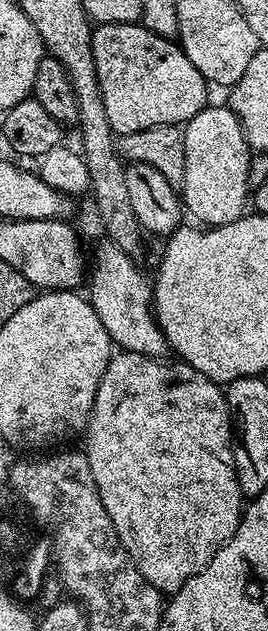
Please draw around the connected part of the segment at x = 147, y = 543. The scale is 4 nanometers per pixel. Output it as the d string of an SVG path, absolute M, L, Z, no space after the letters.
M115 351L108 362L108 370L104 370L104 378L94 395L94 405L90 411L90 423L84 429L86 445L84 451L88 458L88 466L92 478L96 482L96 490L100 502L104 502L104 510L108 510L108 518L112 518L112 526L120 538L120 542L126 548L126 553L132 558L136 570L152 582L159 592L173 594L180 590L188 578L200 574L208 566L210 559L236 534L238 524L242 520L244 511L244 497L240 490L240 482L234 465L234 433L232 431L232 413L226 405L226 393L214 381L206 377L202 372L181 362L174 364L162 364L161 359L153 356L141 356L135 352Z

